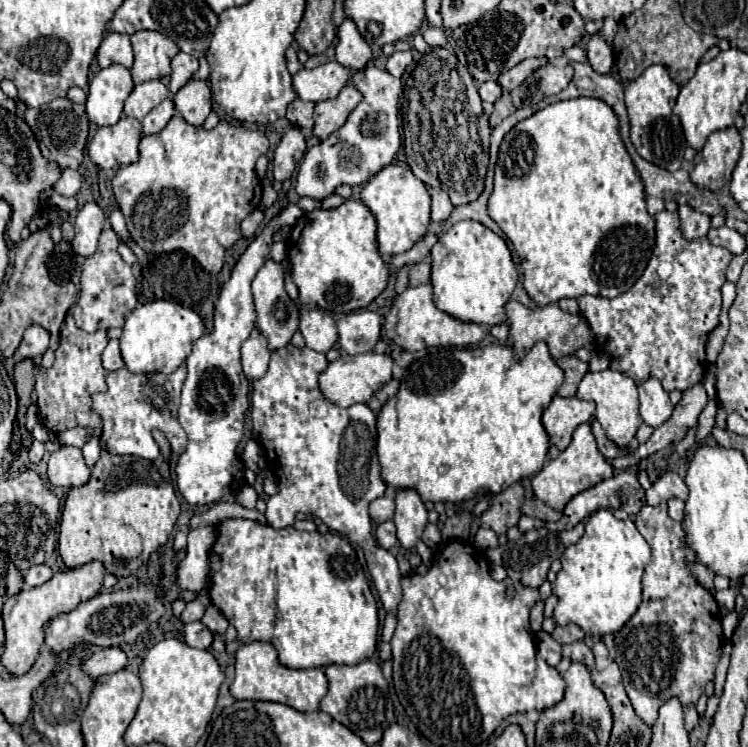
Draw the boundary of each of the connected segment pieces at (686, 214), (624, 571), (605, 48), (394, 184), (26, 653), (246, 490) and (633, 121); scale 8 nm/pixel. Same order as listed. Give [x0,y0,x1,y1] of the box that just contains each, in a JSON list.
[[678,205,710,239],[552,509,650,637],[586,33,614,73],[362,165,430,257],[2,561,106,675],[236,485,258,509],[624,65,688,171]]

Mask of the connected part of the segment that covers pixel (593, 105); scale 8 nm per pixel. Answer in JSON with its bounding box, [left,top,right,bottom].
[488,97,656,305]

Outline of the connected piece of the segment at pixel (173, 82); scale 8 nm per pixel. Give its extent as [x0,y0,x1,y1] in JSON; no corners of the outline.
[168,53,198,95]

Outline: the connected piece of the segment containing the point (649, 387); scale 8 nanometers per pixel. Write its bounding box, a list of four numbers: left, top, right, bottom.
[638,377,674,427]

